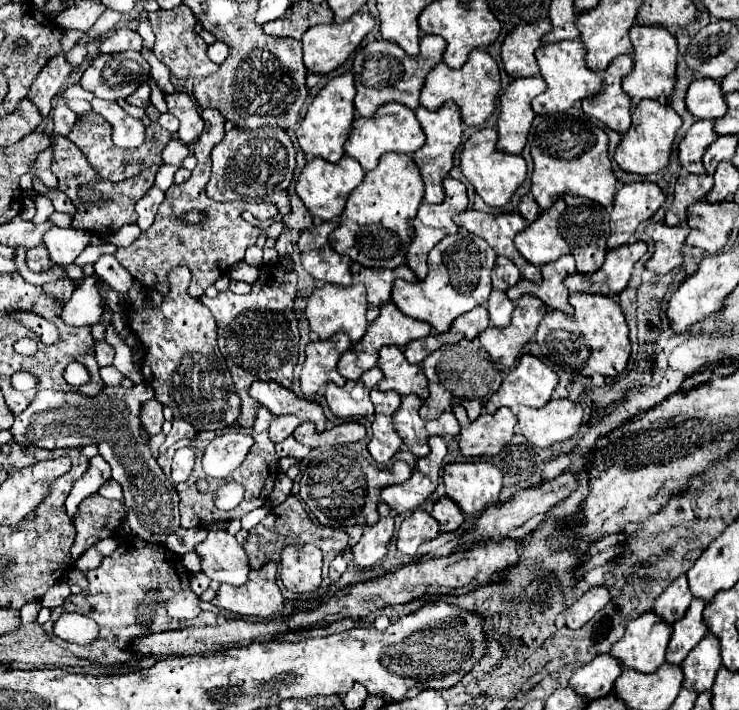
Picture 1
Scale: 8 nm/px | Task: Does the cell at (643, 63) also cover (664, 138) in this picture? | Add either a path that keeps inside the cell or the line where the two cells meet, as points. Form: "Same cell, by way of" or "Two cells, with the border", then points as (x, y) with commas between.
Two cells, with the border (633, 101), (641, 101), (644, 99), (666, 101)

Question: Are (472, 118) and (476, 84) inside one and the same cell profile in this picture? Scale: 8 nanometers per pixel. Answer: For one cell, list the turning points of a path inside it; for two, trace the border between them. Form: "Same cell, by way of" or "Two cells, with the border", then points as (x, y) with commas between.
Same cell, by way of (476, 118)

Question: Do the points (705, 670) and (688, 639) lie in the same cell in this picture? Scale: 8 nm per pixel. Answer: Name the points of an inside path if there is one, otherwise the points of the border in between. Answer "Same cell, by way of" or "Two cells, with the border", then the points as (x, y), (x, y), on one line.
Two cells, with the border (680, 664), (688, 656), (688, 653), (691, 653), (692, 649), (696, 648), (702, 637), (705, 637), (709, 632)

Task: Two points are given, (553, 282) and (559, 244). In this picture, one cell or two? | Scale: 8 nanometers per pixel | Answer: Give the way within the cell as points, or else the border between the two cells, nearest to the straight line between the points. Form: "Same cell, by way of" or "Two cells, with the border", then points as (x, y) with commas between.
Two cells, with the border (541, 268), (548, 263), (557, 261), (564, 255), (570, 254), (574, 256), (577, 272)

